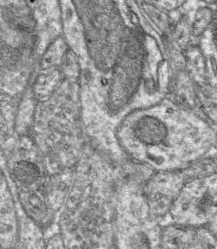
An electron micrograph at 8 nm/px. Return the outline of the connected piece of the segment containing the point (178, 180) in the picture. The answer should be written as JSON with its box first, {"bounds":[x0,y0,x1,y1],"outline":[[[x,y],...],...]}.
{"bounds":[143,171,188,221],"outline":[[[179,171],[155,172],[143,185],[152,214],[168,221],[170,207],[188,180]]]}

